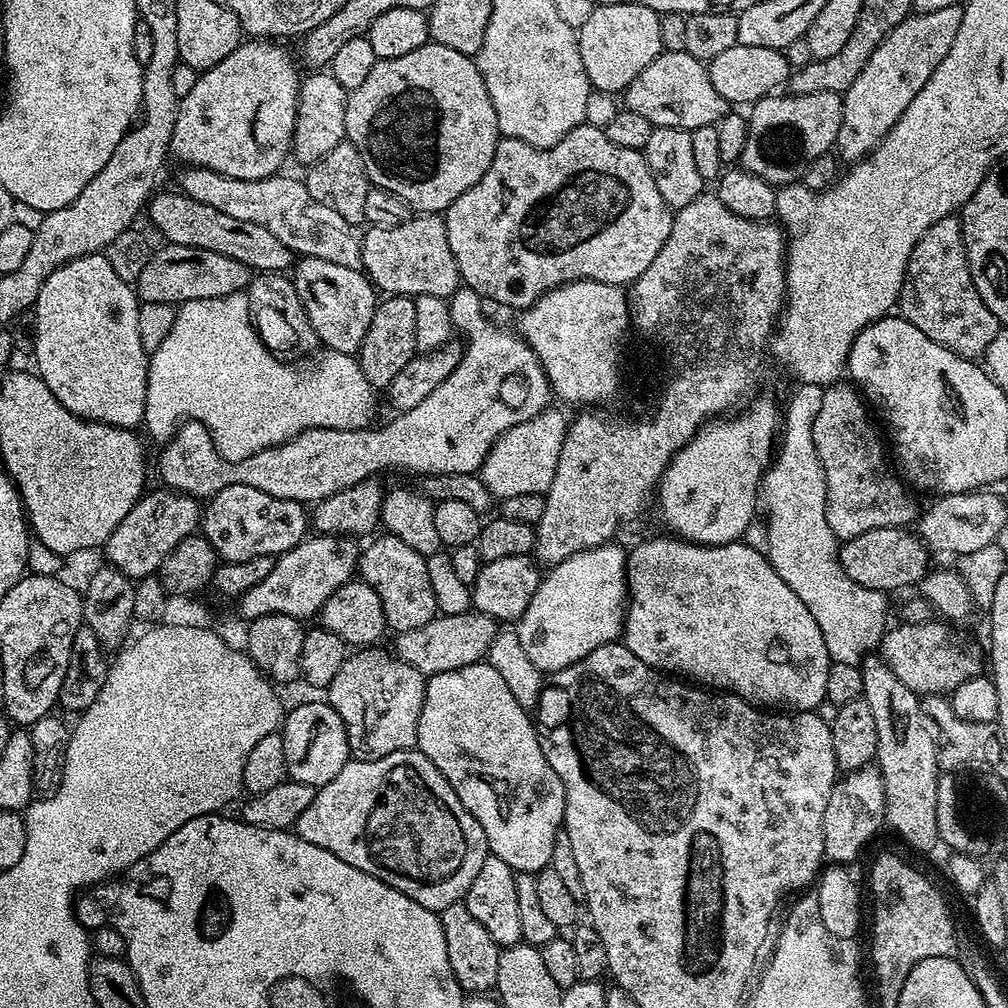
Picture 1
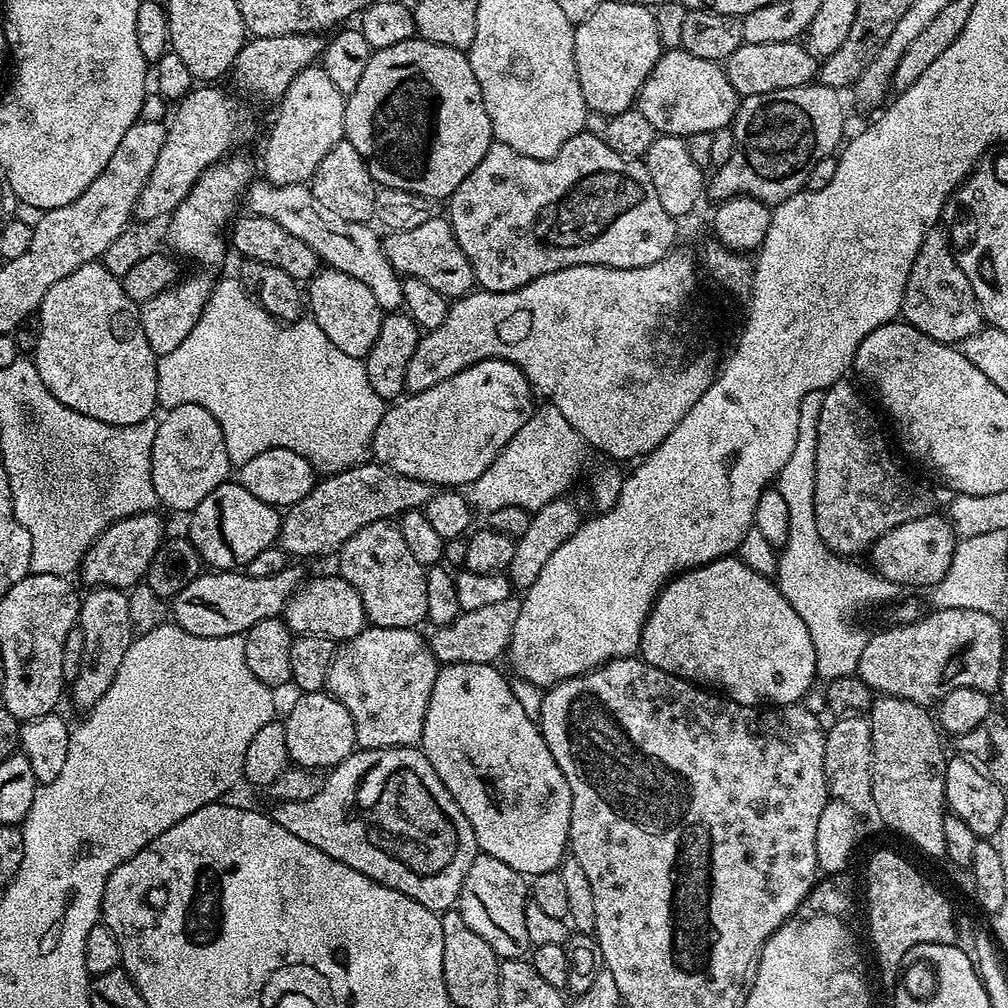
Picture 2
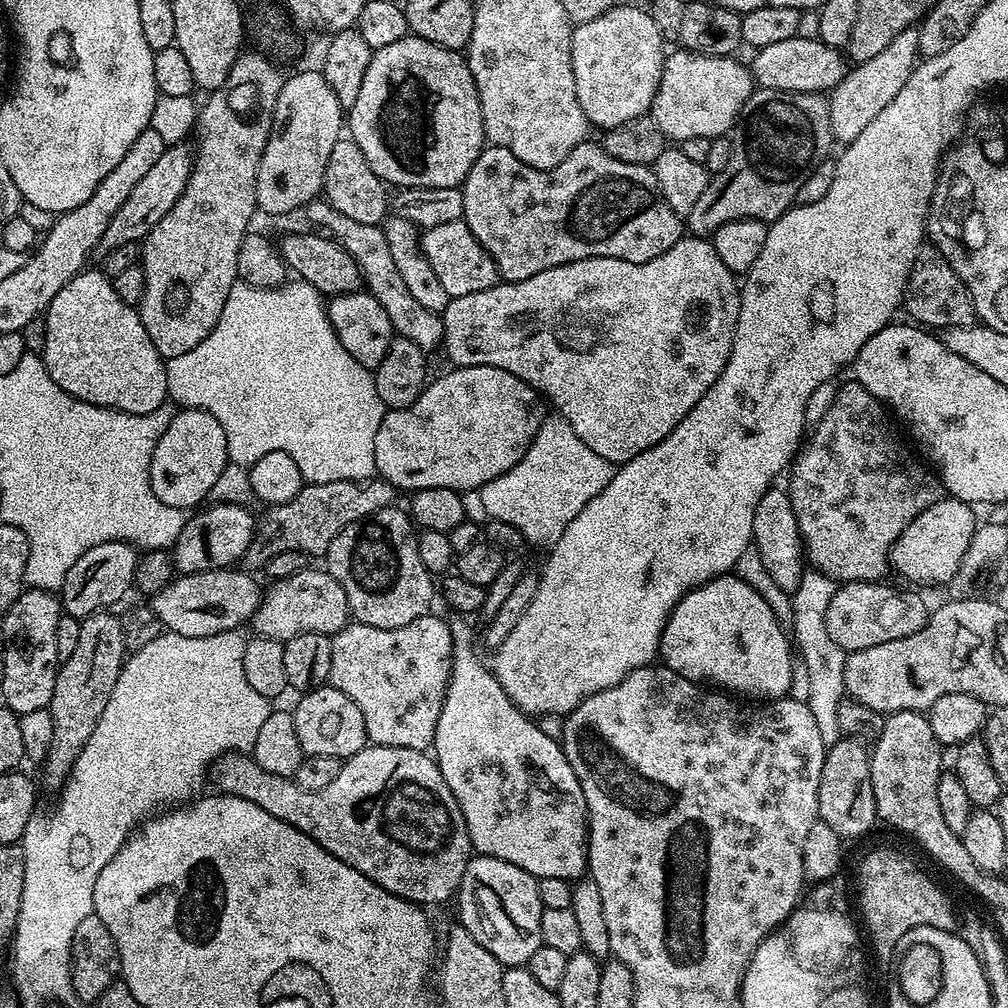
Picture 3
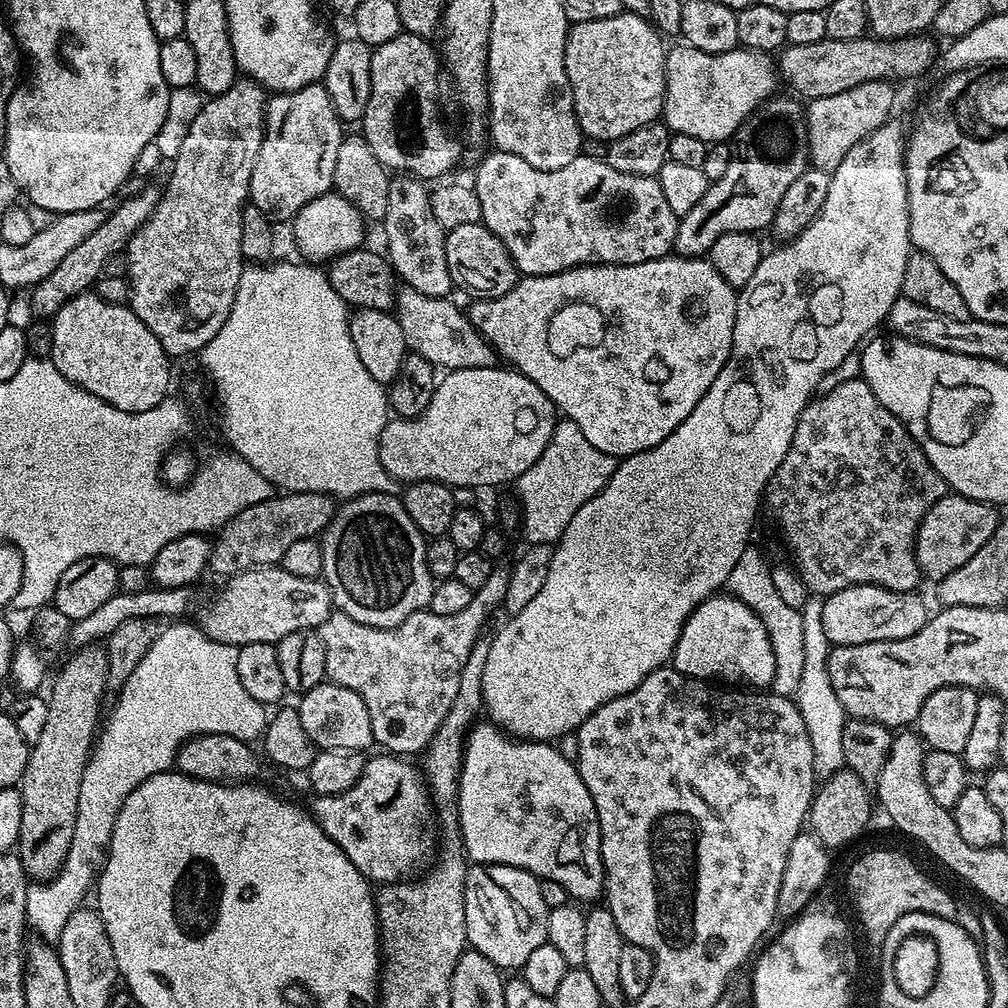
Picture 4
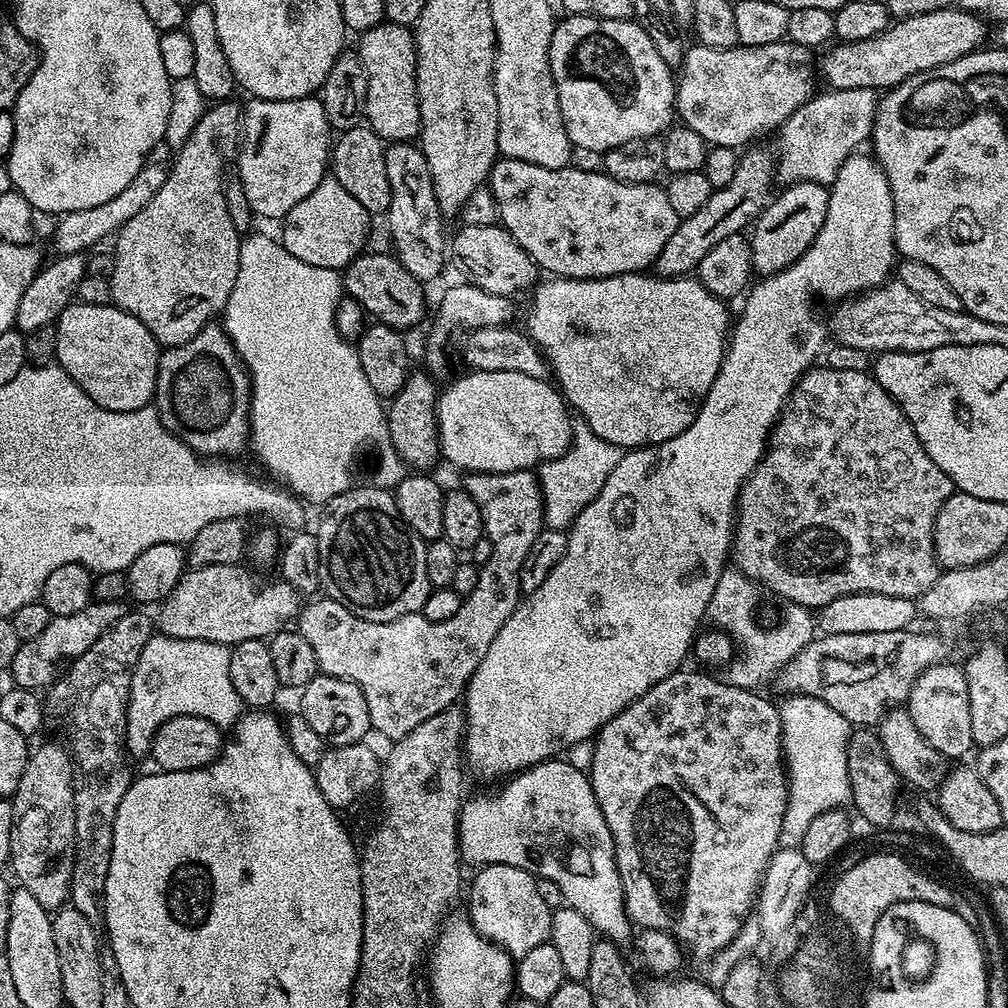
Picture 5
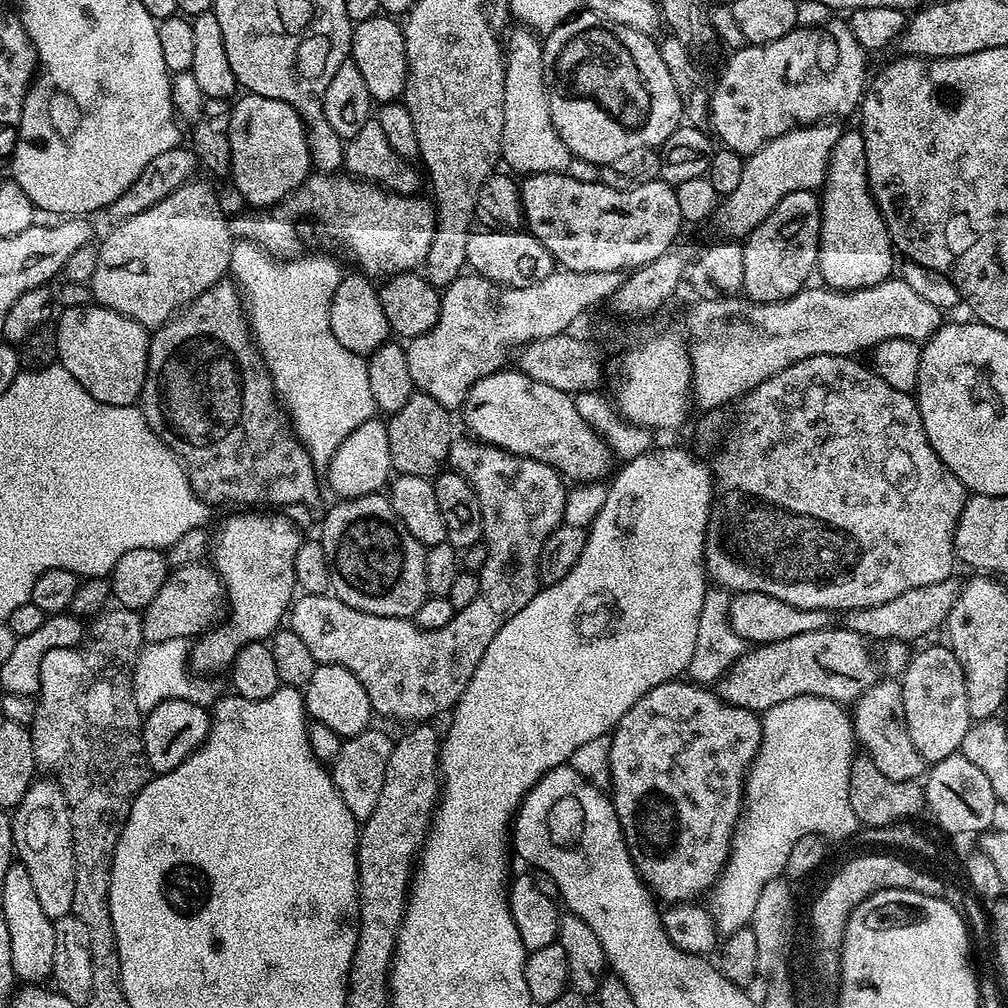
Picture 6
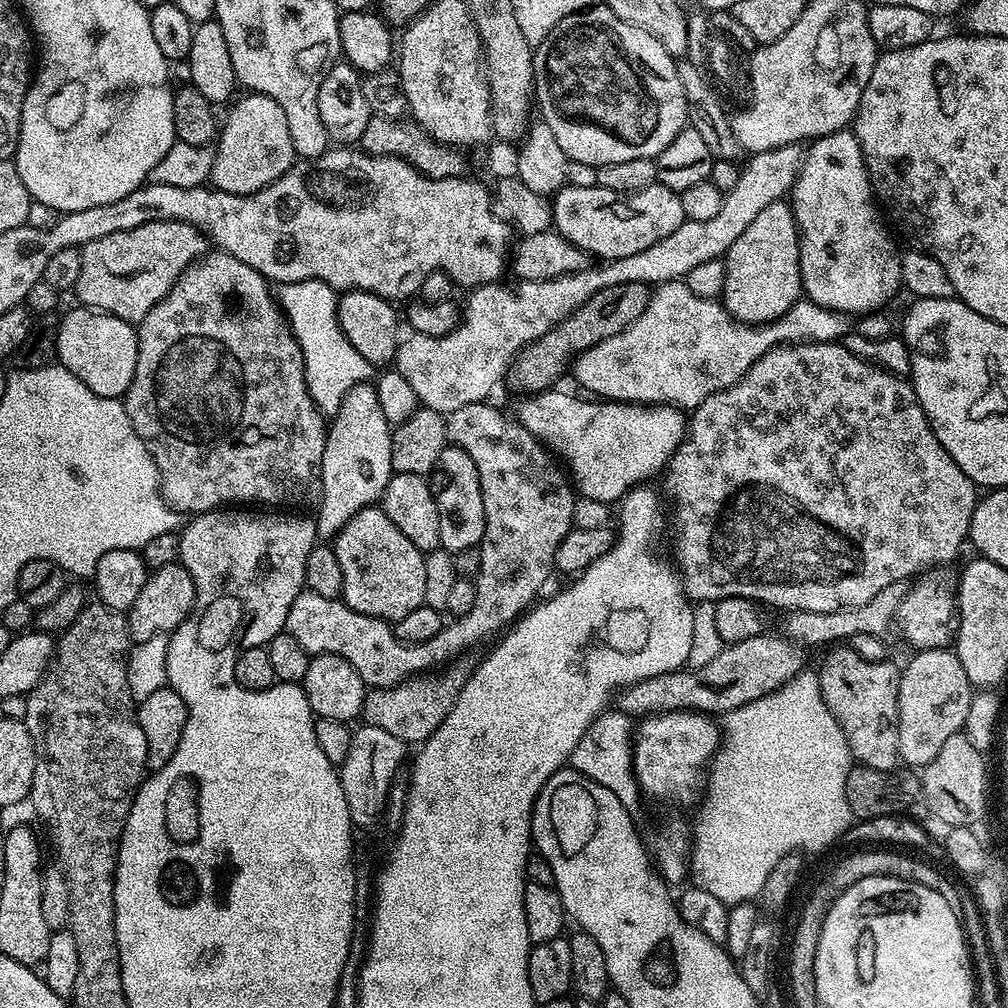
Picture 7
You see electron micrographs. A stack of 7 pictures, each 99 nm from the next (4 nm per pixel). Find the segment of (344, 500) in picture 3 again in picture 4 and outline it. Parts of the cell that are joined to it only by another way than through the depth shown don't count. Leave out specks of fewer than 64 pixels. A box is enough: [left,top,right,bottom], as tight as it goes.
[208,492,337,578]

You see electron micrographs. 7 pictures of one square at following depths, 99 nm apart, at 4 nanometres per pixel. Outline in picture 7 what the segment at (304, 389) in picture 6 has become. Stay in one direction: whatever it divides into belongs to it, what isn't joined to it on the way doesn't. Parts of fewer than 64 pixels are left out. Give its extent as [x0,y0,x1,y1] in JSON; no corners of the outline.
[278,280,374,418]

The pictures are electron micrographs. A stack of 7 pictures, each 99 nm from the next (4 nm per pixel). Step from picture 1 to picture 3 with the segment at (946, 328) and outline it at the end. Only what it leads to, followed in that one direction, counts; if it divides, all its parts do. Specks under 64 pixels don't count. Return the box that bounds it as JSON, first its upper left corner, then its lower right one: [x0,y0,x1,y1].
[902,243,978,330]

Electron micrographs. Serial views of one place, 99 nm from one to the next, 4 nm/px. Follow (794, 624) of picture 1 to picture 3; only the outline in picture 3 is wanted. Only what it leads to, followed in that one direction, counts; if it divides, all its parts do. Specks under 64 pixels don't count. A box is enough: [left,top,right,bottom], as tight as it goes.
[658,574,794,702]

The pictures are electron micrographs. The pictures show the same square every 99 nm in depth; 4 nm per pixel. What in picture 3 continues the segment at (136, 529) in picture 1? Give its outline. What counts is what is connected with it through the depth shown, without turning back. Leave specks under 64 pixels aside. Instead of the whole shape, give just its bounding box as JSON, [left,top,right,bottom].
[58,540,138,618]

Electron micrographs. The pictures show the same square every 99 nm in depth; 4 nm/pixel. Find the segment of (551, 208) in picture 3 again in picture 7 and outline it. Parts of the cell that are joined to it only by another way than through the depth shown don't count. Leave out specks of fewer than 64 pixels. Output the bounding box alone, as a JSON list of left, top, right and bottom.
[550,182,685,260]

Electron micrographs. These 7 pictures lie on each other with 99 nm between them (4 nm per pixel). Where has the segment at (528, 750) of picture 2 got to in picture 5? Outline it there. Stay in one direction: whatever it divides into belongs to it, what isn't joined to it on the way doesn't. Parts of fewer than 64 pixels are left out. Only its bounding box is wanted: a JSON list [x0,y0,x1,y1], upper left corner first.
[460,758,634,945]

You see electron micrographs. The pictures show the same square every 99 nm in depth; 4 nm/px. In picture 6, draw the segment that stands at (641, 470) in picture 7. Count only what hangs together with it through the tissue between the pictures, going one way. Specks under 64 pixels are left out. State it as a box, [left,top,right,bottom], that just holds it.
[462,370,614,481]

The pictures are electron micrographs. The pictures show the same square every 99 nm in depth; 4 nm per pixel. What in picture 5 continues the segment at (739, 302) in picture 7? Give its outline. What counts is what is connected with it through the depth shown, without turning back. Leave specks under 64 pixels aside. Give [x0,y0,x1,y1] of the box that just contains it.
[750,182,829,277]

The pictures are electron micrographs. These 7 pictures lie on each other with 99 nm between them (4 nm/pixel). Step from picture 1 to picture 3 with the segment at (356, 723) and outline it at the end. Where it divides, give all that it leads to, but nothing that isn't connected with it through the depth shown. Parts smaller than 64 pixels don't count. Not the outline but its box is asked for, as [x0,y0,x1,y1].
[328,614,454,752]

